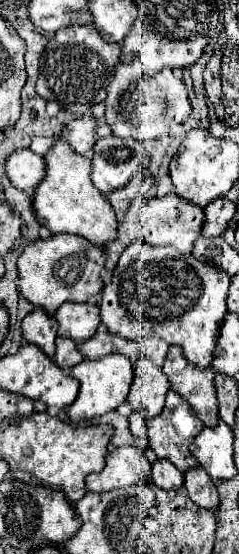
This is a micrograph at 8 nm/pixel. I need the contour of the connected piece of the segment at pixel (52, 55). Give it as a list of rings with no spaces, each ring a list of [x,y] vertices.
[[[66,26],[60,28],[46,44],[40,56],[40,78],[36,92],[48,100],[58,102],[66,112],[84,116],[98,102],[104,102],[106,88],[114,78],[114,66],[120,62],[120,46],[108,44],[94,26]]]

